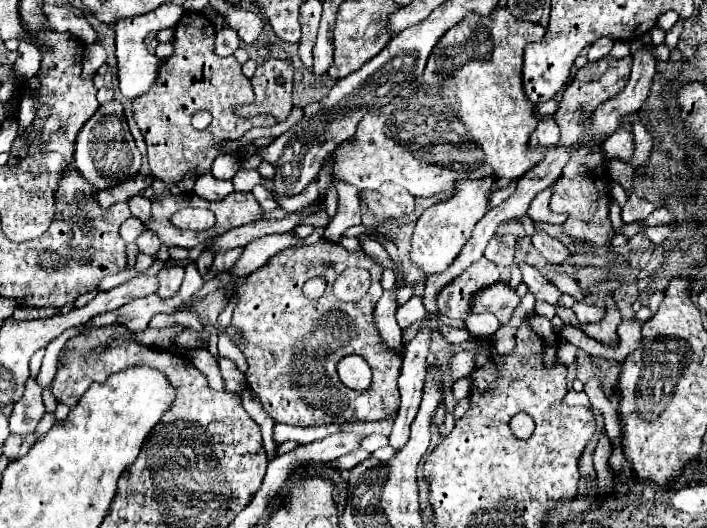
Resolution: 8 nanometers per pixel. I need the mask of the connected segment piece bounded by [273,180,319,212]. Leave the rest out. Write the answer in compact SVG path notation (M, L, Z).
M313 180L313 184L309 184L309 188L305 188L305 192L297 194L297 196L277 196L277 194L273 194L277 206L285 212L301 210L303 206L311 204L317 196L319 196L319 182L317 180Z

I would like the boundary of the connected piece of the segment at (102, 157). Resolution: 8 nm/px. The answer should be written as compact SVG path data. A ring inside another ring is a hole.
M107 102L103 110L97 110L97 116L91 116L85 122L85 128L77 134L75 144L75 164L79 172L97 188L111 188L131 176L141 168L141 152L135 146L135 140L125 122L125 114L119 102Z

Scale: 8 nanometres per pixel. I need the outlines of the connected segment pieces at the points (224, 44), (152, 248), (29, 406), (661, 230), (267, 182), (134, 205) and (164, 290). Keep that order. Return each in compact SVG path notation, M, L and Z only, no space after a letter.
M225 26L225 28L221 28L221 32L217 32L215 52L219 56L231 56L239 46L241 46L241 40L237 36L237 30L233 30L231 26Z
M147 230L147 232L143 232L143 234L137 238L137 246L139 246L141 252L155 256L157 250L159 250L159 246L161 246L161 240L157 240L157 234L155 234L155 232L149 232L149 230Z
M31 376L25 384L25 392L21 396L21 400L15 404L11 418L9 418L9 428L15 434L27 434L33 432L37 422L43 418L45 414L45 406L43 406L43 398L41 398L41 386L39 382Z
M657 226L657 228L641 228L639 234L645 234L653 244L661 244L669 234L671 234L671 228L665 230L665 226Z
M239 170L233 178L233 184L237 190L251 190L253 186L265 186L273 192L273 178L263 178L257 170Z
M135 196L133 200L127 200L129 208L131 208L131 214L137 216L139 220L149 220L151 218L151 200L145 198L145 196Z
M167 266L167 268L161 268L157 278L159 278L159 290L157 294L161 298L171 298L177 294L181 282L183 282L183 276L185 276L185 268L183 266Z

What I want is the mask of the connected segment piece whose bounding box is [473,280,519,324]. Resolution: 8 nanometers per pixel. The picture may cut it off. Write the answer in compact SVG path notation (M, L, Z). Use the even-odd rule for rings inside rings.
M499 280L495 286L479 292L473 298L473 314L491 312L499 318L501 324L505 324L511 318L517 304L519 304L519 296L507 286L507 282Z

